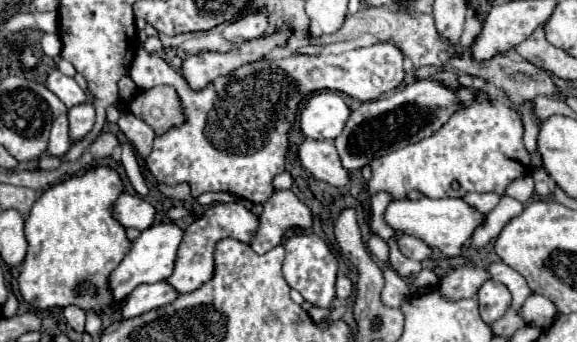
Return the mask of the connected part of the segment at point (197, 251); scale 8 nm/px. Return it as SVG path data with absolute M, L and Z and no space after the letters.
M237 201L211 205L199 219L193 221L193 225L189 225L185 229L183 241L177 249L175 267L173 267L171 277L167 277L167 283L179 295L201 287L205 281L209 281L209 277L213 277L213 249L215 249L215 243L225 239L225 237L231 237L231 239L237 239L237 241L243 241L243 243L251 243L253 233L257 231L257 221L259 219L249 209L239 205Z

